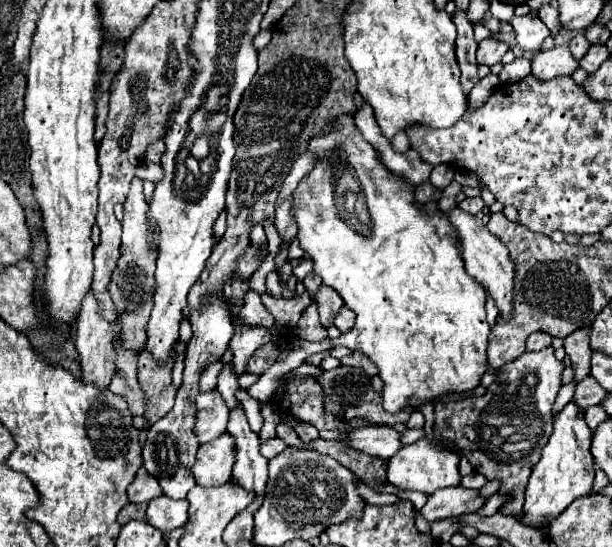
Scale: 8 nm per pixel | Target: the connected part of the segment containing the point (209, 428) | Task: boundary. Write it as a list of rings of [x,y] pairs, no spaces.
[[[216,388],[196,396],[196,410],[200,410],[200,414],[196,414],[196,438],[200,438],[200,444],[212,442],[226,432],[230,412]]]

